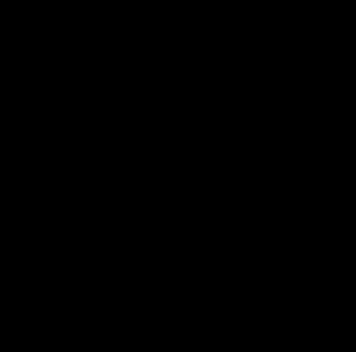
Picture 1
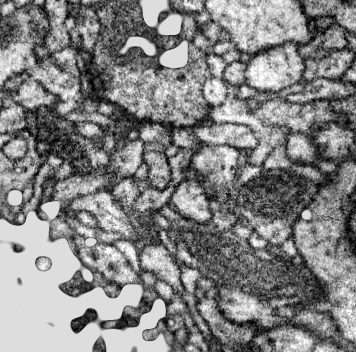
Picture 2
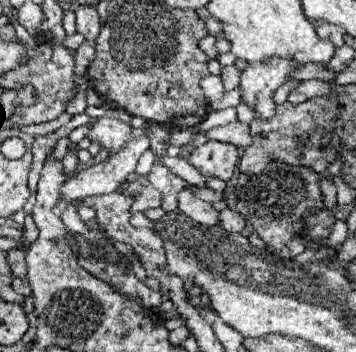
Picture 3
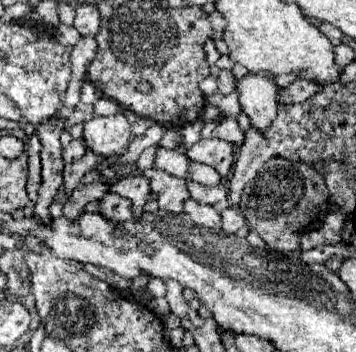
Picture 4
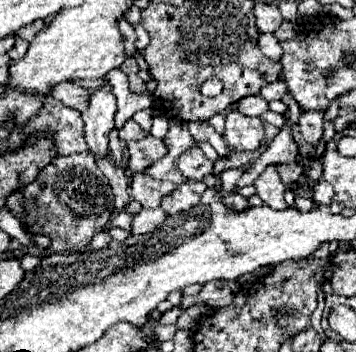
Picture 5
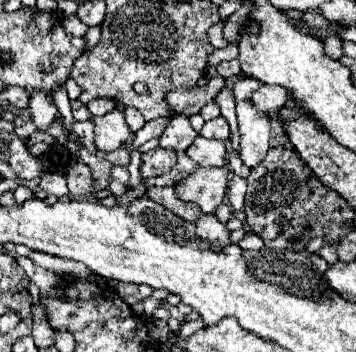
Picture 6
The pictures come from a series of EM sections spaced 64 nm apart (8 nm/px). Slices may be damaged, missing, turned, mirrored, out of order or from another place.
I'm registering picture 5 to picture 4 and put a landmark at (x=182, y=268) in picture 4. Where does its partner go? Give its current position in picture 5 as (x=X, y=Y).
(x=173, y=268)

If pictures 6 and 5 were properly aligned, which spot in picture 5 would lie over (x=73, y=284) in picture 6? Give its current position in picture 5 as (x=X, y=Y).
(x=282, y=284)

